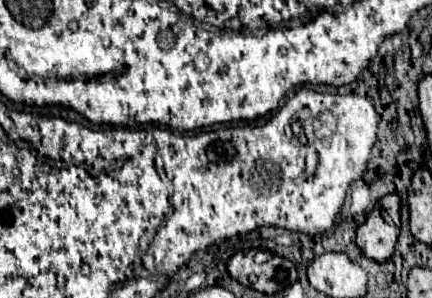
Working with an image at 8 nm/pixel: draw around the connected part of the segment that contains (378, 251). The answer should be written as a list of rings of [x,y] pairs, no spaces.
[[[390,193],[376,203],[366,223],[358,227],[356,245],[368,259],[384,263],[394,255],[398,233],[400,233],[400,197],[396,193]]]

